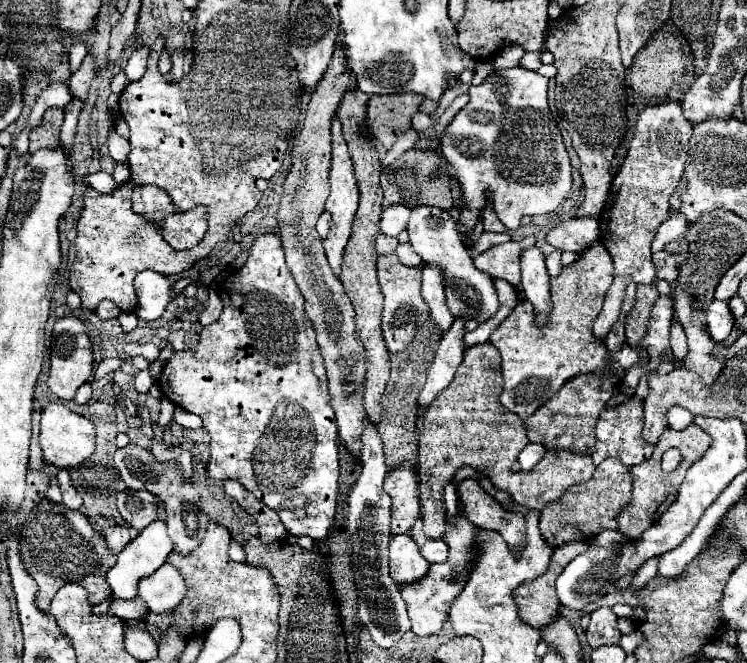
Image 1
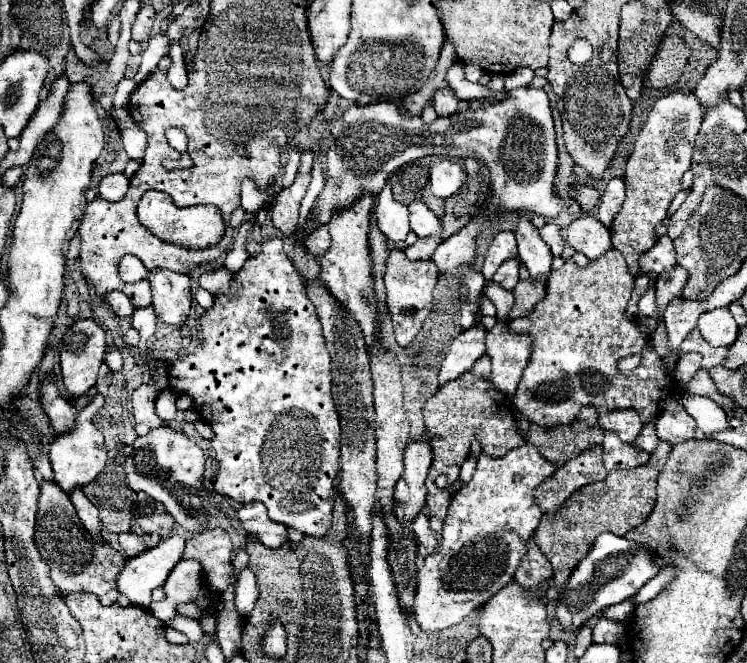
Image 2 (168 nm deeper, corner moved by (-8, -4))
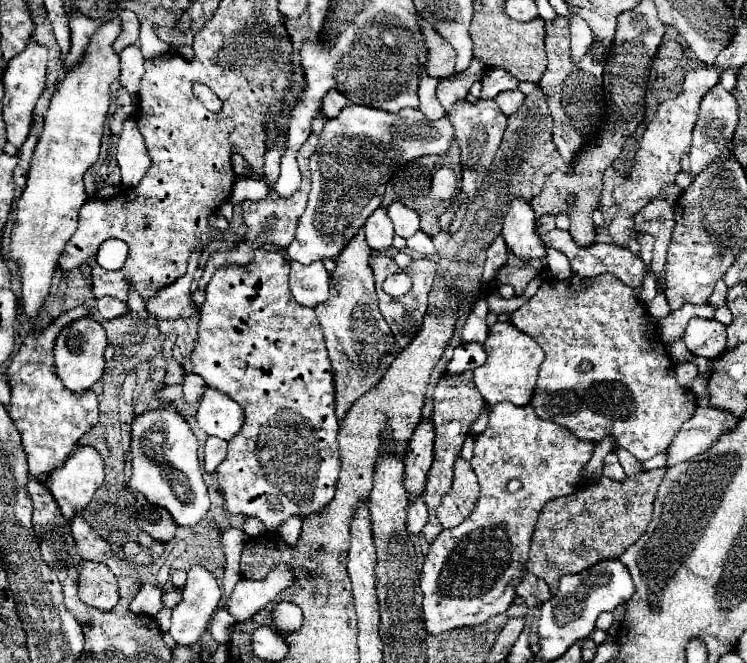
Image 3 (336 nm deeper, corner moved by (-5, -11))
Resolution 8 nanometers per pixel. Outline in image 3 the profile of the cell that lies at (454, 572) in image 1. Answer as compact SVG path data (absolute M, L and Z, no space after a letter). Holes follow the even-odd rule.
M503 401L491 407L487 429L475 437L473 459L471 459L471 467L481 485L481 497L477 501L477 507L461 525L441 531L439 537L429 545L429 553L425 555L421 571L421 589L423 589L425 627L429 633L437 635L443 631L451 631L455 627L481 625L483 621L511 607L517 595L515 587L519 585L519 579L523 579L527 571L525 565L537 515L541 513L547 501L577 491L583 479L585 463L589 463L593 451L595 445L591 441L581 441L569 429L539 419L531 405L517 407L509 401ZM511 479L519 479L523 483L523 489L519 489L517 493L509 493L507 483Z

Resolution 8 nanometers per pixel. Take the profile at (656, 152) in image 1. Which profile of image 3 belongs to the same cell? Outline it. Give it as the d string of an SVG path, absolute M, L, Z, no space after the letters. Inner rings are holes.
M701 67L701 69L693 69L685 75L683 79L683 93L677 95L675 99L667 99L659 105L653 121L647 125L645 135L641 139L641 149L635 157L635 165L633 171L627 179L625 185L617 187L613 197L615 203L619 207L617 215L613 217L611 225L609 225L609 235L623 247L627 247L627 243L633 237L639 237L639 233L633 231L633 217L639 209L643 209L653 197L657 197L661 193L663 187L671 185L677 177L677 173L681 171L681 155L689 149L691 143L691 131L695 127L697 115L699 115L699 103L703 99L703 95L717 85L721 71L717 71L715 67Z

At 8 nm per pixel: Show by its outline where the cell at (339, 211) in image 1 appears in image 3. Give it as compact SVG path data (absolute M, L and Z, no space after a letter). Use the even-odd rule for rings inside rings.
M361 229L337 259L335 275L329 281L331 291L327 303L315 307L317 319L323 325L329 357L333 363L339 421L345 419L345 413L361 395L371 391L383 379L385 371L397 357L393 333L377 307L375 279L369 267L369 259L371 249L365 243L365 235Z

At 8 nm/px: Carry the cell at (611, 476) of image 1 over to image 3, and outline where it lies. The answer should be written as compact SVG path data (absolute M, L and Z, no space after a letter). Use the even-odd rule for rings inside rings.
M665 467L651 469L623 481L601 477L569 497L549 501L535 525L527 571L543 579L551 589L557 589L563 575L581 573L601 559L617 559L621 551L631 547L647 529L657 487L663 481L665 471Z

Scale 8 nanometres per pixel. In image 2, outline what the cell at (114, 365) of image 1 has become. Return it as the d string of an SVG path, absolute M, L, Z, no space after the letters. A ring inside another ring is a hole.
M98 393L96 398L84 410L78 412L76 422L74 422L74 428L70 432L64 432L64 434L54 436L52 442L50 442L50 464L52 464L54 476L56 476L56 484L64 492L72 492L78 486L84 486L84 484L92 482L104 470L104 464L106 464L104 436L92 424L92 416L104 406L104 403L104 396Z

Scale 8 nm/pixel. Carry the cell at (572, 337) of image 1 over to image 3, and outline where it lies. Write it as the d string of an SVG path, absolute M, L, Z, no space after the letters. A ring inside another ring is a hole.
M609 273L593 277L589 287L581 287L581 279L583 279L583 277L573 275L573 277L565 279L565 281L557 281L557 279L547 279L547 281L543 281L543 285L541 285L539 291L535 293L535 297L531 297L521 309L517 309L517 311L511 315L511 323L513 323L519 331L531 335L531 337L541 345L541 349L545 351L545 361L543 361L541 367L539 367L539 381L537 381L537 387L535 387L535 395L533 395L533 399L531 399L531 405L533 405L535 413L537 413L541 419L553 421L553 423L557 423L557 425L569 429L569 431L571 431L573 435L577 435L579 439L587 439L587 441L599 443L599 441L603 441L605 437L611 435L619 447L627 449L627 451L629 451L631 455L635 455L639 461L647 461L647 459L651 459L653 455L663 453L663 451L667 449L667 445L671 443L673 435L677 435L677 431L681 429L681 425L695 413L695 409L697 409L697 399L695 399L695 395L693 395L689 389L685 389L685 387L681 387L681 385L677 383L677 379L675 379L675 365L673 365L671 357L667 355L667 349L665 349L661 337L657 335L657 327L655 327L651 321L647 321L647 307L637 299L635 291L633 291L631 287L627 287L625 283L621 283L621 279L617 279L615 275L609 275Z

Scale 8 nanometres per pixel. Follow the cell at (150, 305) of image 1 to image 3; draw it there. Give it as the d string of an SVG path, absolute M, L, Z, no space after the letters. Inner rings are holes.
M201 249L193 251L189 259L187 273L175 283L163 287L155 297L147 299L147 311L159 319L179 319L179 317L199 317L199 307L191 299L191 279L199 267Z

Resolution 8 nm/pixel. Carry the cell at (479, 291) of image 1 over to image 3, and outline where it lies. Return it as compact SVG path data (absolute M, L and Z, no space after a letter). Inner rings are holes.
M391 203L385 211L387 211L389 219L393 221L393 227L395 227L397 235L411 237L413 233L419 231L419 215L413 209L409 209L401 203Z

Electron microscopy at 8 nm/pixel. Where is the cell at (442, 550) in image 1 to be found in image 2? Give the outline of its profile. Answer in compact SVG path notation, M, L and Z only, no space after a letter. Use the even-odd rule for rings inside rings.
M420 512L418 518L414 518L414 522L412 522L412 530L414 530L414 536L418 538L418 542L428 550L428 554L432 554L432 552L436 552L436 548L438 548L438 540L436 540L434 532L430 530L428 520L426 520L424 516L426 516L426 514Z

